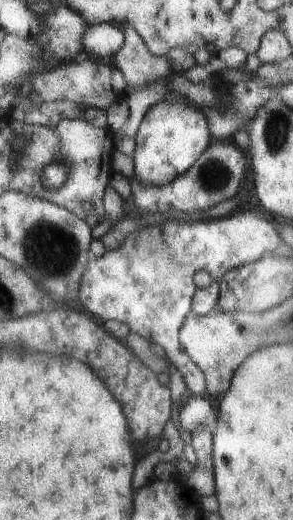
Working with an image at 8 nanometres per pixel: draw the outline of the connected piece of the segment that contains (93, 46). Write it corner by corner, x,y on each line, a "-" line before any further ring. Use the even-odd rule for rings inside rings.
89,23
83,35
85,55
91,59
119,55
125,47
125,41
127,33
123,33
121,25
111,25
111,23
101,23
101,25

